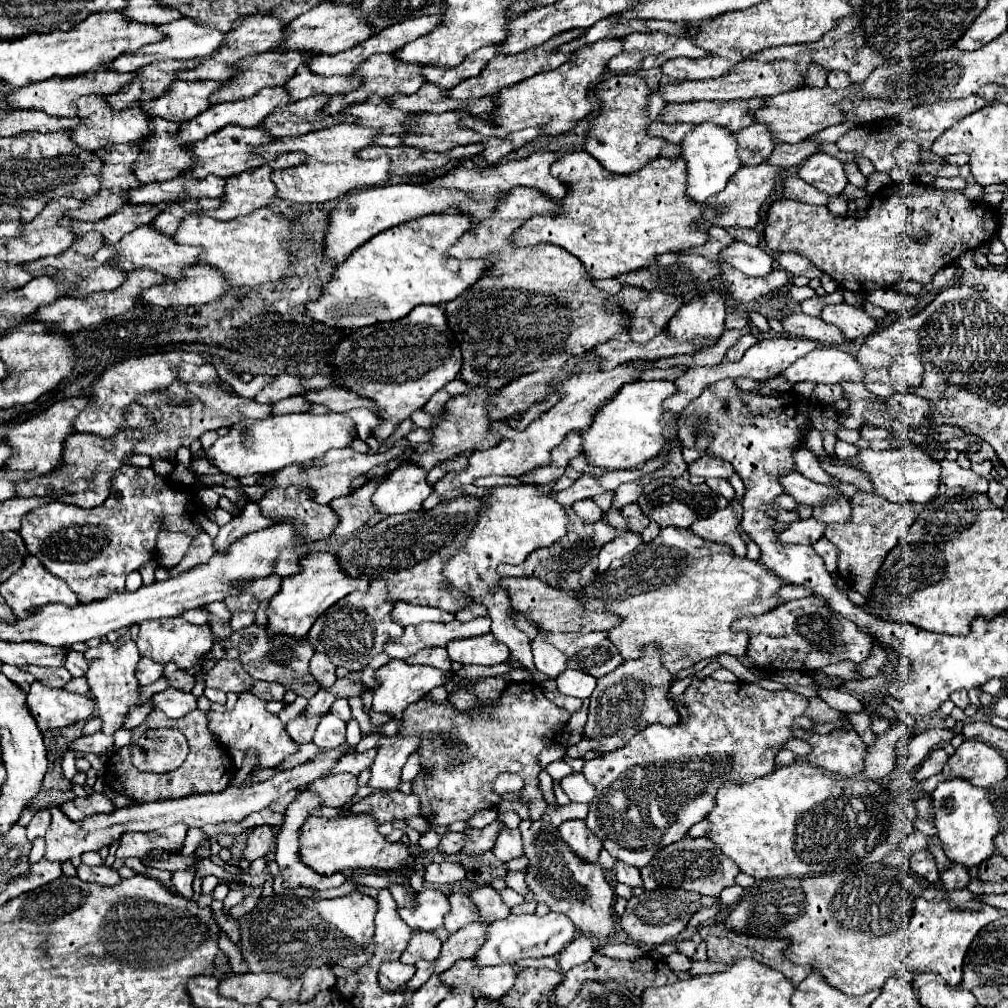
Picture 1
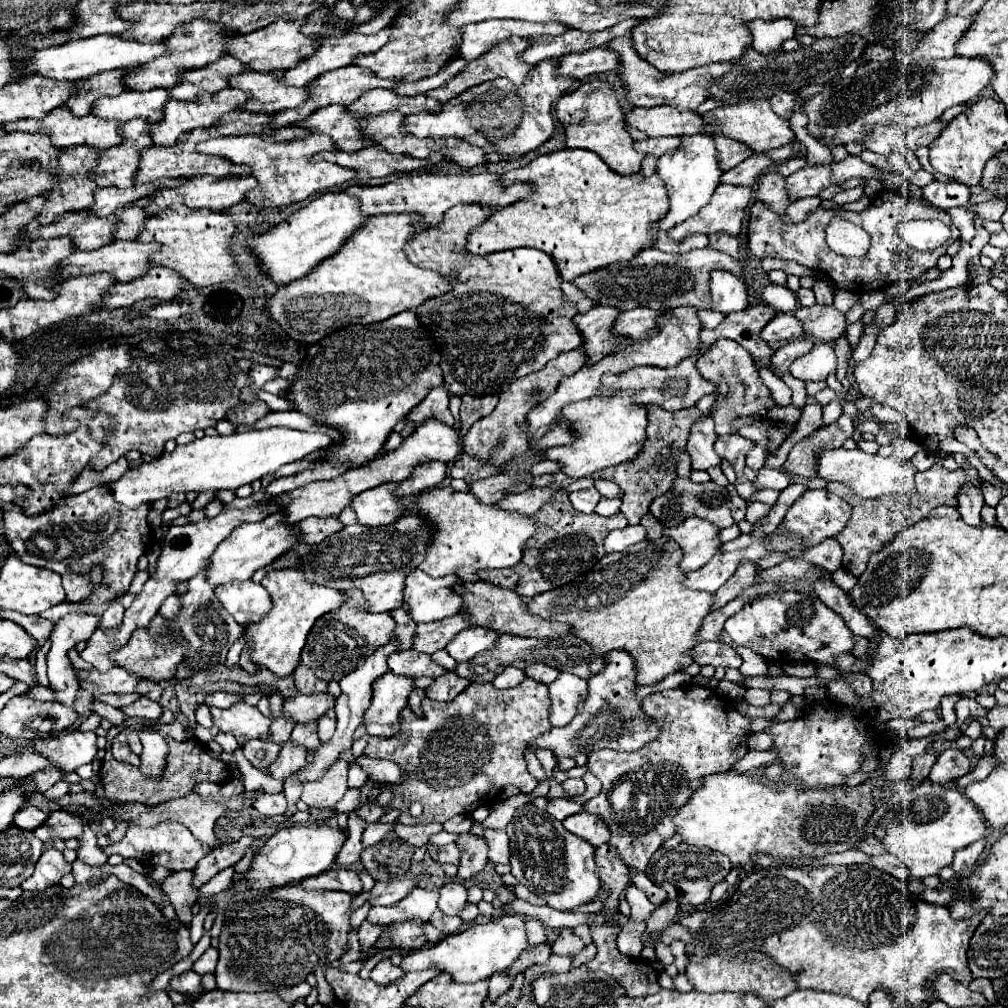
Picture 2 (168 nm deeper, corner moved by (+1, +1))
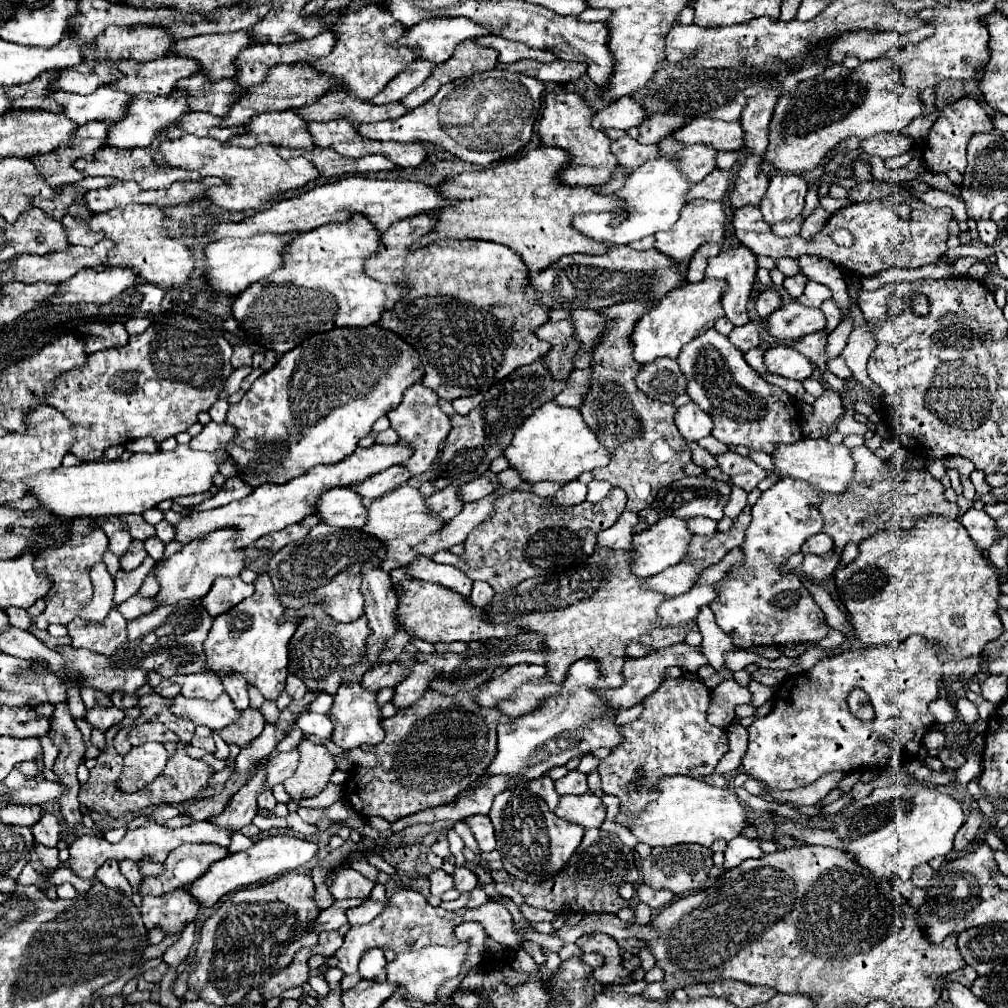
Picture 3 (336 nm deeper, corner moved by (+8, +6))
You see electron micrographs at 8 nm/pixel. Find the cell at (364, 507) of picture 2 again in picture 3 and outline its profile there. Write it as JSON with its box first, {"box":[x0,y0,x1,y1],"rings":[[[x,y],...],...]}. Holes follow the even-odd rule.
{"box":[316,487,368,529],"rings":[[[336,487],[326,491],[318,501],[316,513],[324,519],[324,523],[340,529],[362,529],[368,519],[364,499],[354,487]]]}

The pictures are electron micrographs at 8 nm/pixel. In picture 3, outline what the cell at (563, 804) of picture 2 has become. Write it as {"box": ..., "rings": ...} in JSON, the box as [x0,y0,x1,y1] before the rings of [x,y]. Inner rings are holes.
{"box":[528,775,560,811],"rings":[[[548,775],[538,777],[538,779],[532,779],[532,781],[528,783],[528,789],[530,789],[532,793],[540,795],[540,797],[548,803],[550,811],[554,811],[554,809],[556,809],[560,795],[556,793],[556,789],[554,789],[554,781],[552,781]]]}

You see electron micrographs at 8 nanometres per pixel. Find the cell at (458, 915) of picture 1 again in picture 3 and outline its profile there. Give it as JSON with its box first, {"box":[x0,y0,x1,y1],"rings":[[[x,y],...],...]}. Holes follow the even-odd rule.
{"box":[428,869,454,897],"rings":[[[442,869],[432,871],[428,879],[430,879],[430,893],[432,893],[432,895],[436,895],[436,897],[440,897],[444,891],[448,891],[448,889],[452,889],[452,887],[454,887],[452,877],[450,877],[448,873],[444,873]]]}

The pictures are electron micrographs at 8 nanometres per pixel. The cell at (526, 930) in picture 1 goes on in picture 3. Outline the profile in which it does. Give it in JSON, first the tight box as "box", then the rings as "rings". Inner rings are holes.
{"box":[386,941,470,1001],"rings":[[[460,941],[458,945],[452,945],[452,947],[428,945],[428,947],[422,947],[420,951],[400,953],[400,955],[396,955],[394,961],[390,961],[386,965],[386,975],[390,981],[396,981],[396,983],[400,983],[402,989],[406,989],[406,997],[414,995],[414,999],[434,1001],[436,991],[444,983],[448,983],[450,979],[460,975],[462,965],[468,959],[468,947],[470,947],[470,941]]]}

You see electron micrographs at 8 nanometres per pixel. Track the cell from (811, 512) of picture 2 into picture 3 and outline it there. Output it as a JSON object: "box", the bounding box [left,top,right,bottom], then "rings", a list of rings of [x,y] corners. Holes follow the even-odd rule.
{"box":[710,479,828,647],"rings":[[[780,479],[752,507],[752,523],[746,529],[746,541],[740,545],[746,551],[744,565],[730,571],[726,583],[718,587],[718,597],[710,603],[716,623],[732,637],[736,647],[818,643],[828,635],[824,613],[798,575],[780,575],[778,571],[790,555],[800,553],[806,539],[822,531],[824,519],[816,509],[822,503],[822,495],[820,489],[806,481]]]}

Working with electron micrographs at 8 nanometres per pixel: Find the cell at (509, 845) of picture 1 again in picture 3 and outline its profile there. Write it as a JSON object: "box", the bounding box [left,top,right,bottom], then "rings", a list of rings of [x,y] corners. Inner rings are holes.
{"box":[466,815,496,851],"rings":[[[474,815],[474,817],[468,817],[466,823],[470,825],[478,845],[482,851],[494,851],[496,849],[496,839],[494,839],[494,827],[492,827],[492,821],[486,817],[486,815]]]}

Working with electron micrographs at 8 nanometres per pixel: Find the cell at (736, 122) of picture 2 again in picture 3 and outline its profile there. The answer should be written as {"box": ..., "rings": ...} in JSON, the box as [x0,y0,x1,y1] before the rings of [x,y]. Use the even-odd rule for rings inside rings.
{"box":[674,117,744,149],"rings":[[[696,117],[682,129],[674,133],[674,137],[686,145],[694,143],[710,143],[712,147],[722,149],[742,149],[744,145],[744,129],[740,119],[736,121],[720,121],[720,119],[706,119]]]}

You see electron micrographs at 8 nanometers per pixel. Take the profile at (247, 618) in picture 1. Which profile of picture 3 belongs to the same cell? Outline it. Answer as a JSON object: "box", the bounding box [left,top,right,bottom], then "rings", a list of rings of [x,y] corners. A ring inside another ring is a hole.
{"box":[222,673,250,709],"rings":[[[228,673],[222,675],[222,683],[226,687],[226,693],[230,695],[232,701],[236,701],[236,705],[240,709],[246,709],[250,705],[248,691],[246,691],[246,679],[240,673]]]}

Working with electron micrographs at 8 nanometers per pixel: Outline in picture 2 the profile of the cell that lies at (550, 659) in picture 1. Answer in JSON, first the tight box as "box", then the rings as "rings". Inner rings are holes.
{"box":[525,664,559,684],"rings":[[[533,664],[533,668],[525,670],[525,676],[533,678],[533,680],[537,680],[541,684],[551,684],[559,676],[559,672],[555,668],[551,668],[551,666],[545,666],[545,664]]]}

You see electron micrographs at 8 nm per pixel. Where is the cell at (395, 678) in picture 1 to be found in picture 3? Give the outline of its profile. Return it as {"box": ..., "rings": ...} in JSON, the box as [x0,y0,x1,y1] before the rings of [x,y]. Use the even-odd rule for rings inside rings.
{"box":[330,681,384,749],"rings":[[[360,681],[340,685],[338,693],[334,695],[334,707],[330,709],[330,713],[336,717],[332,741],[336,745],[340,745],[342,749],[354,749],[354,747],[360,747],[362,743],[378,745],[384,739],[384,729],[380,725],[382,711],[380,711],[380,703],[376,699],[376,691],[366,689]]]}

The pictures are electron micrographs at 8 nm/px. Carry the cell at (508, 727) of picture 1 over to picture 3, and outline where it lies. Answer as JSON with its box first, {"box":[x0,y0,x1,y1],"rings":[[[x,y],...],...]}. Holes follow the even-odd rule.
{"box":[344,683,516,823],"rings":[[[486,683],[470,691],[458,691],[456,695],[442,695],[438,691],[428,689],[424,697],[414,705],[398,711],[390,719],[382,719],[382,729],[386,731],[386,739],[378,745],[362,745],[364,751],[378,755],[378,765],[354,767],[350,771],[352,777],[348,777],[346,781],[344,799],[352,805],[352,809],[362,817],[384,817],[386,821],[394,823],[400,817],[414,815],[428,807],[452,803],[460,791],[470,787],[474,781],[478,781],[498,753],[496,727],[500,723],[510,725],[516,721],[516,717],[504,715],[498,707],[490,707],[490,709],[480,707],[476,703],[476,697],[482,691],[482,687],[486,687]]]}

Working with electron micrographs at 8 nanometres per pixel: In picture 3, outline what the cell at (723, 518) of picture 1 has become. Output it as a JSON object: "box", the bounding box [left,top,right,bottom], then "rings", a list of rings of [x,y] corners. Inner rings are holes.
{"box":[632,517,694,577],"rings":[[[664,517],[640,535],[634,535],[634,551],[638,555],[632,565],[640,577],[656,575],[672,565],[678,565],[688,553],[694,533],[680,517]]]}

